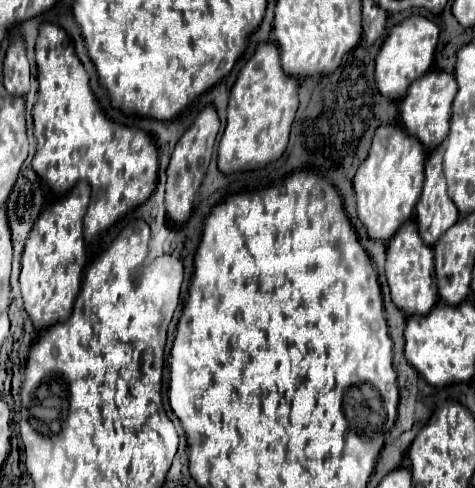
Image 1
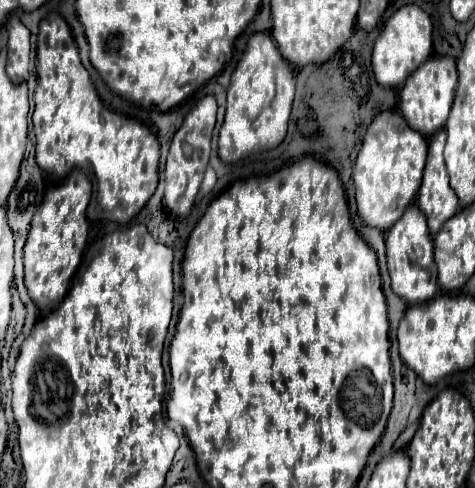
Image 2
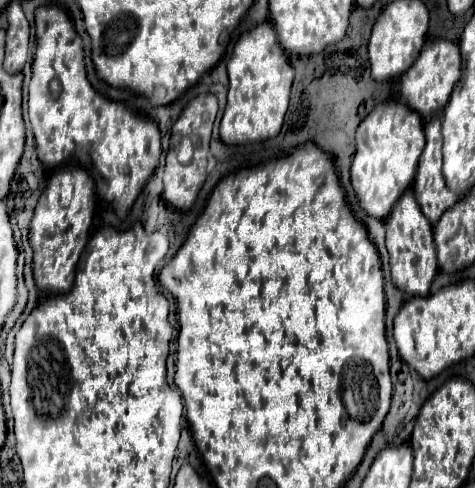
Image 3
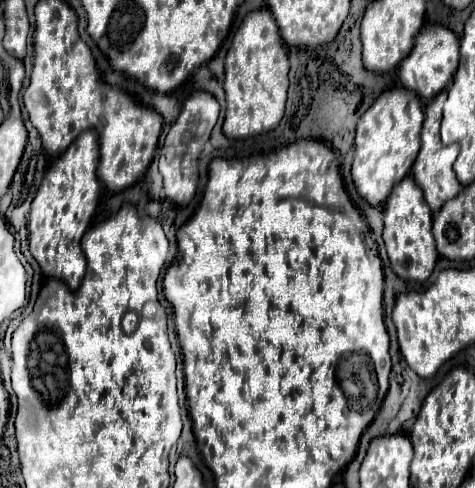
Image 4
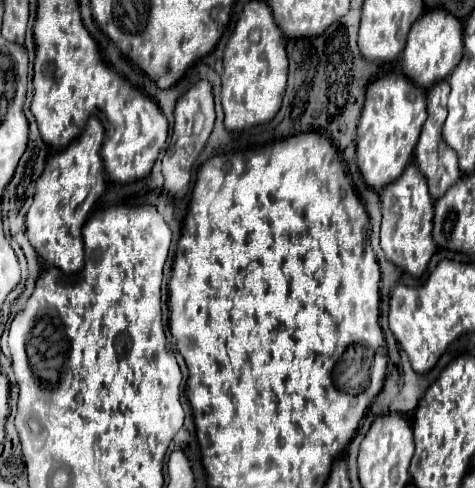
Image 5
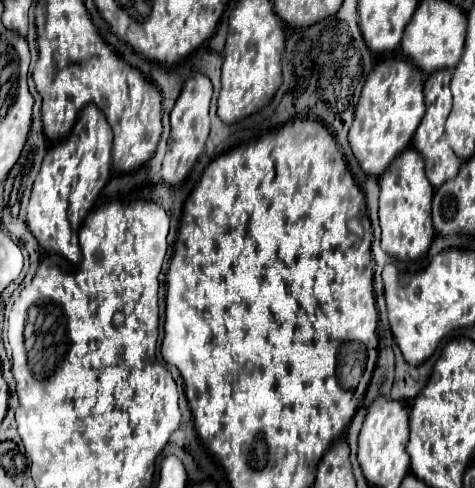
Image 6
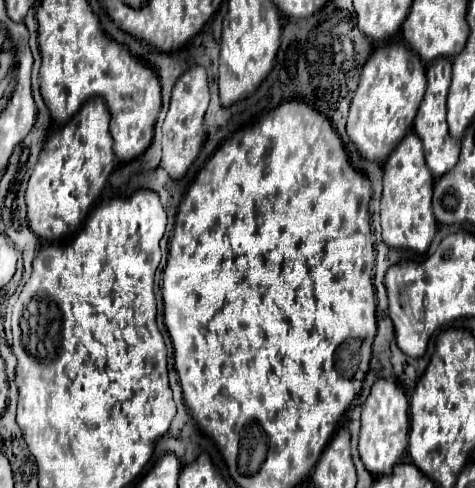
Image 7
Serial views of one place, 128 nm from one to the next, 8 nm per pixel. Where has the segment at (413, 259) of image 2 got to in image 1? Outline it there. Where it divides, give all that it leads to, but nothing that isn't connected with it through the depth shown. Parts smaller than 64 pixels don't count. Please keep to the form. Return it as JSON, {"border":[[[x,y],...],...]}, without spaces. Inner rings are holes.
{"border":[[[406,222],[394,238],[388,242],[388,256],[386,256],[386,276],[390,286],[392,302],[398,310],[402,310],[408,316],[416,314],[428,314],[438,304],[438,290],[436,290],[436,278],[434,278],[434,252],[420,240],[420,234],[416,232],[414,222]]]}

